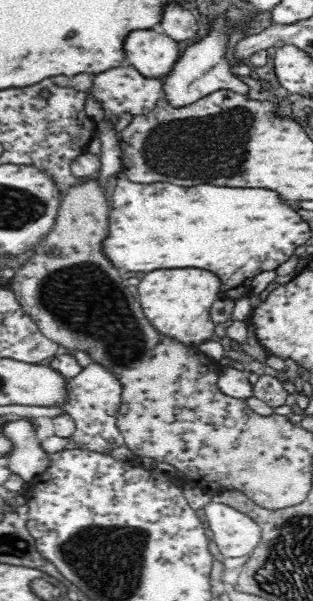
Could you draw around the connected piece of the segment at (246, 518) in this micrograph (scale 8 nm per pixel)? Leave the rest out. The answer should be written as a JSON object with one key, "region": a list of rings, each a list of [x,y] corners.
{"region":[[[211,503],[203,508],[206,529],[213,532],[217,548],[225,558],[251,555],[261,538],[261,527],[247,514],[229,504]]]}

